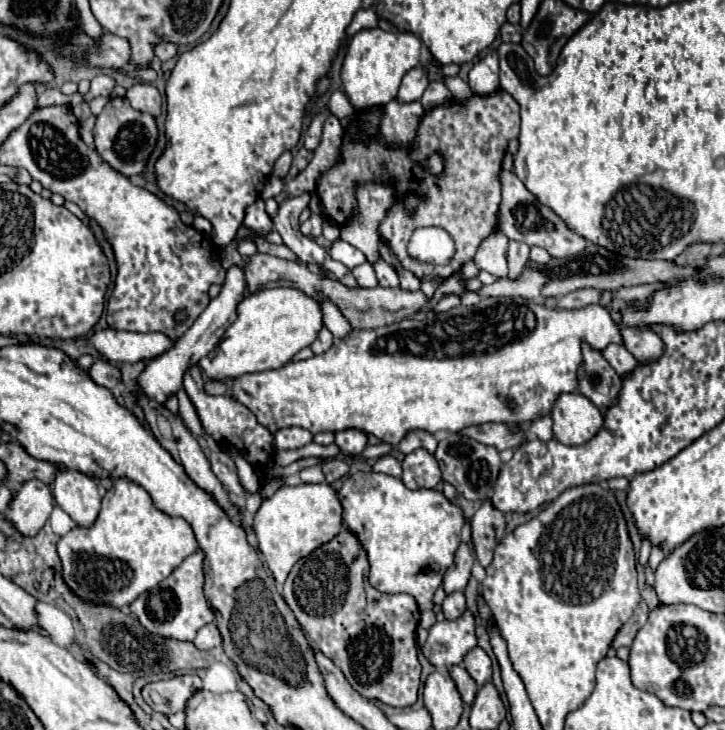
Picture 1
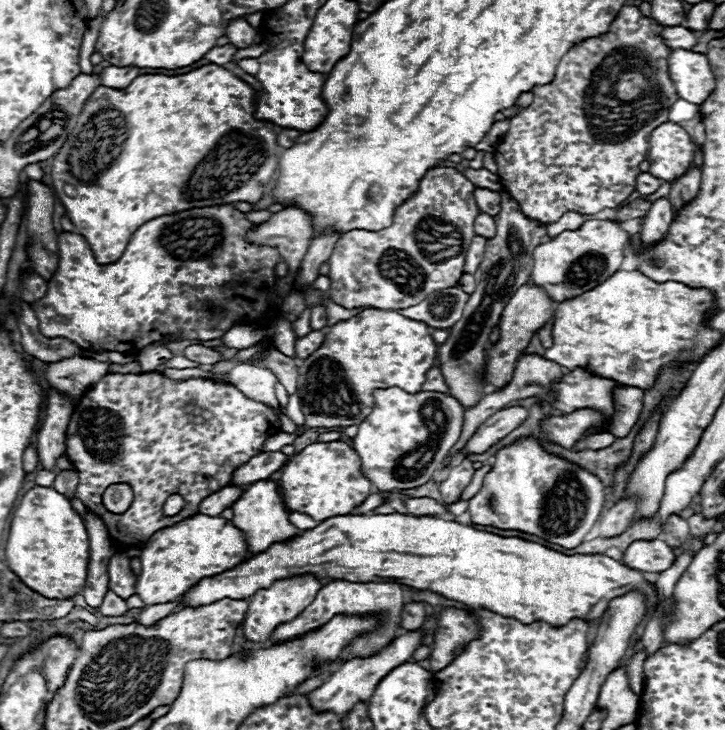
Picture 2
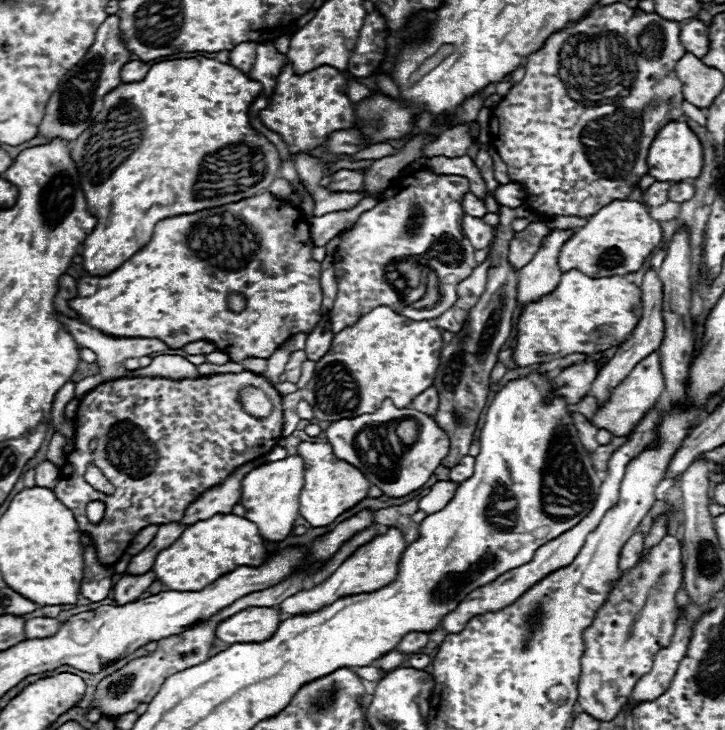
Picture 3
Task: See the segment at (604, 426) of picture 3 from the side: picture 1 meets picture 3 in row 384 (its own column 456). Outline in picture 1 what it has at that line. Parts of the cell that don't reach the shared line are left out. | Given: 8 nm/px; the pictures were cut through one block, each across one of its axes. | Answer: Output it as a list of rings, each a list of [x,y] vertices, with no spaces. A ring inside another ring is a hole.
[[[464,610],[456,620],[442,620],[430,628],[428,640],[422,646],[422,654],[438,668],[452,668],[464,660],[464,656],[476,646],[474,614]]]

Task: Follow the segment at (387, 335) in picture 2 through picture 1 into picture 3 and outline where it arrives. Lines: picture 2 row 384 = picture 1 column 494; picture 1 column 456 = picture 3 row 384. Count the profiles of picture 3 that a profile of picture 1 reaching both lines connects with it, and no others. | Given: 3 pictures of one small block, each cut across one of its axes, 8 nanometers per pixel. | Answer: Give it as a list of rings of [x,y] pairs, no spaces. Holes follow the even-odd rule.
[[[384,306],[372,308],[356,324],[334,336],[332,348],[316,362],[314,376],[306,388],[282,398],[282,434],[288,436],[296,430],[296,404],[300,400],[310,402],[316,418],[322,422],[336,422],[376,412],[380,402],[386,398],[390,398],[396,406],[408,406],[420,392],[432,386],[442,348],[444,342],[440,330],[432,322],[414,322]]]

